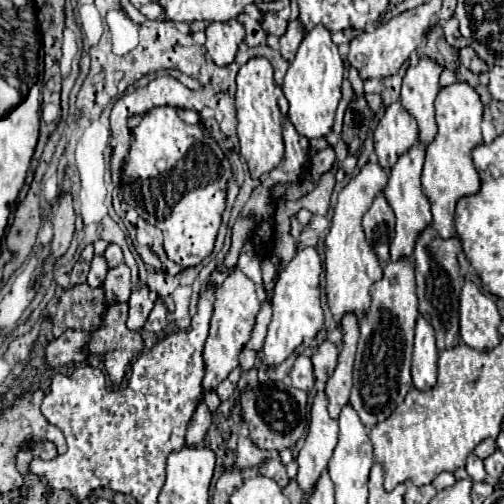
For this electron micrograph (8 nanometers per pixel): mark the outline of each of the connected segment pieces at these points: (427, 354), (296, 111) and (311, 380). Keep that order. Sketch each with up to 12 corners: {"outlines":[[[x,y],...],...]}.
{"outlines":[[[419,316],[413,350],[413,384],[435,386],[433,326]],[[325,26],[309,30],[283,80],[289,118],[327,136],[343,60]],[[297,356],[291,372],[295,388],[311,392],[315,384],[311,360]]]}

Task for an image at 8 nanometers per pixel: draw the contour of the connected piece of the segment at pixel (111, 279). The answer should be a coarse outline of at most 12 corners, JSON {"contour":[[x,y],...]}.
{"contour":[[121,264],[107,272],[107,304],[127,302],[131,294],[129,266]]}

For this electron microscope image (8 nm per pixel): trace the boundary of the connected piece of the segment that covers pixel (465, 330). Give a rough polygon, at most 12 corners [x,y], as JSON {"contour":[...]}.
{"contour":[[473,282],[459,300],[461,340],[485,350],[499,344],[501,314]]}

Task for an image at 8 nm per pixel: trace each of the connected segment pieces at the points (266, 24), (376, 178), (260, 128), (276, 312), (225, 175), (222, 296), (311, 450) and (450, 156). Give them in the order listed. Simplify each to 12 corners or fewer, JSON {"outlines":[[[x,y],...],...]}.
{"outlines":[[[263,12],[259,24],[265,32],[281,36],[287,22]],[[367,162],[339,192],[325,240],[331,312],[361,316],[383,266],[361,218],[389,172]],[[273,66],[237,74],[237,134],[259,180],[285,154]],[[295,254],[273,288],[263,364],[323,326],[321,258]],[[171,106],[143,114],[123,200],[183,268],[213,252],[231,164]],[[233,268],[215,290],[203,390],[239,364],[265,288]],[[327,394],[311,404],[297,482],[307,498],[337,446]],[[467,82],[435,100],[423,190],[433,226],[453,236],[459,198],[479,190],[471,150],[483,102]]]}

